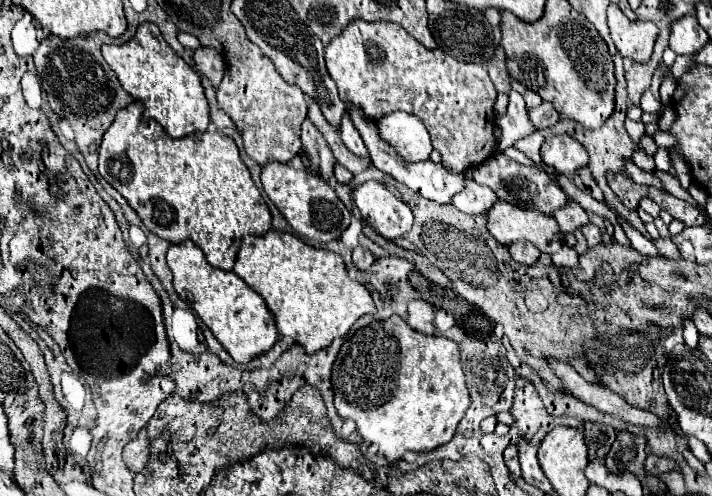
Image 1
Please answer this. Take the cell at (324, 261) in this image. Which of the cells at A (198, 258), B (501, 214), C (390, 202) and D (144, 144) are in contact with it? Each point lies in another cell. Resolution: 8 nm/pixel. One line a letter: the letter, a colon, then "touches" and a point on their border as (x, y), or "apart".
A: touches (261, 297)
B: apart
C: apart
D: touches (241, 244)

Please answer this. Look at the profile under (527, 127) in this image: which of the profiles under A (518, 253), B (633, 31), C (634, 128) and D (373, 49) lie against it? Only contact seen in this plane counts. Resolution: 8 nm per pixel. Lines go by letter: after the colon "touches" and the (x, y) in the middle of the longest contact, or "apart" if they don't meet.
A: apart
B: apart
C: apart
D: touches (494, 132)

